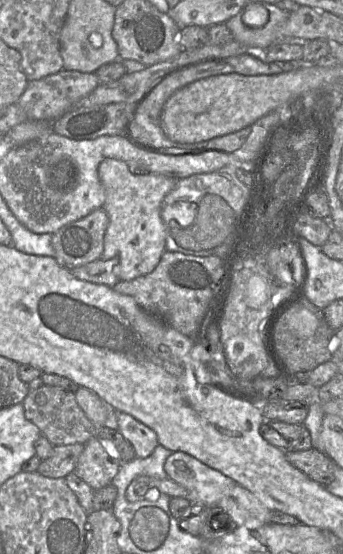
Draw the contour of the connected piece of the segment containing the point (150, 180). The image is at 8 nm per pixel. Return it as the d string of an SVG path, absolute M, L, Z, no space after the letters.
M112 158L104 159L99 164L98 176L106 194L103 209L109 218L101 259L117 260L114 273L120 281L131 281L151 273L167 251L161 206L179 179L143 171L134 172L132 166Z

